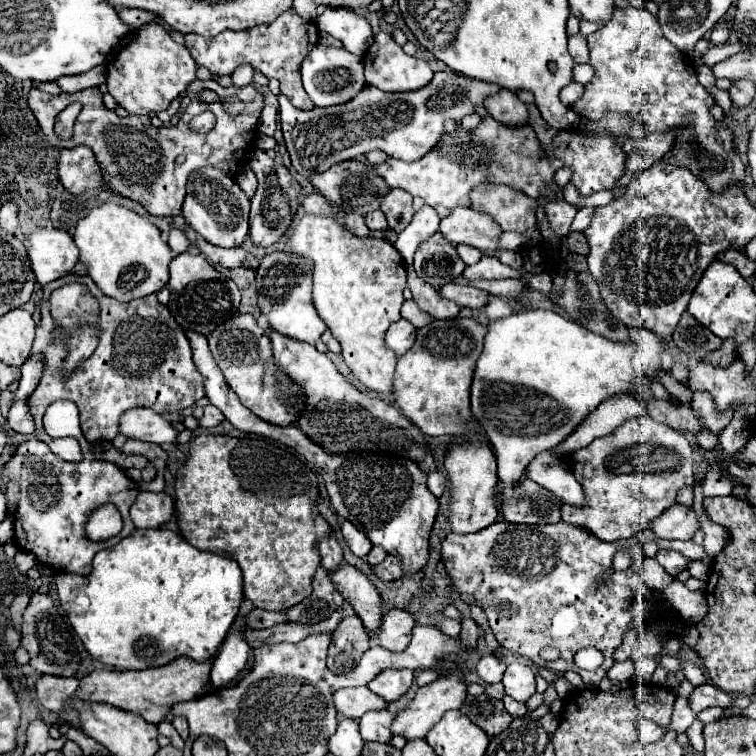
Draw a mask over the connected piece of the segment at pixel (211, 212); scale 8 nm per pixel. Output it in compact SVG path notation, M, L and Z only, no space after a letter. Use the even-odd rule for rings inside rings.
M202 167L200 171L194 171L194 175L190 175L186 189L188 189L188 193L186 193L186 199L184 199L184 205L182 205L182 215L184 215L186 223L198 235L202 235L206 241L210 241L212 245L240 247L242 241L248 235L250 199L244 195L240 185L236 183L236 179L218 171L216 167ZM224 207L230 207L234 211L226 211ZM234 217L240 219L240 221L234 221Z

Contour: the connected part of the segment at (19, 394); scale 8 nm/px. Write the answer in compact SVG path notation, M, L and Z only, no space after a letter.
M30 355L30 359L22 365L22 379L20 385L14 393L14 401L22 399L28 401L28 397L32 395L32 391L38 387L40 379L42 379L42 371L44 371L44 355Z

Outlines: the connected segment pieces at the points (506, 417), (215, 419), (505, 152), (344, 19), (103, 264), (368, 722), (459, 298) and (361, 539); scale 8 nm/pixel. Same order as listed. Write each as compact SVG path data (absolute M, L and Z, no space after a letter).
M520 311L490 323L484 351L476 363L472 381L472 415L484 427L498 459L498 477L506 485L502 499L512 497L512 483L522 477L534 455L554 449L606 399L636 393L636 373L632 359L636 343L614 343L582 325L558 315L556 311Z
M214 405L204 407L204 417L200 419L200 427L216 427L222 421L224 421L224 415Z
M490 115L482 117L480 125L466 133L462 125L456 127L456 135L444 133L434 151L428 151L422 159L414 163L388 159L382 165L376 165L378 175L386 179L390 187L400 187L408 191L412 197L422 197L426 205L434 207L440 217L446 217L454 207L470 207L470 191L478 185L506 185L528 197L554 197L554 191L548 189L556 169L562 163L558 159L550 159L542 155L540 141L530 125L522 127L506 127L504 123L496 123Z
M328 7L316 19L316 25L320 31L340 39L344 49L354 55L364 55L374 39L370 23L362 15L356 15L352 9Z
M104 203L92 209L84 219L80 219L76 225L74 241L80 249L80 261L88 267L88 275L94 279L94 283L100 287L104 295L116 301L132 301L132 299L140 299L140 297L158 293L170 279L168 265L174 259L174 253L170 251L168 243L162 241L160 229L148 219L140 217L138 213L126 207L120 207L116 203Z
M368 711L360 719L360 735L364 741L376 741L376 743L390 743L392 739L392 721L394 715L390 711Z
M448 283L444 287L438 289L442 297L458 303L460 307L470 307L470 309L480 309L488 303L488 297L490 293L488 291L482 291L482 289L476 289L472 285L454 285L454 283Z
M344 521L340 529L342 529L342 535L344 535L344 539L346 539L348 547L352 549L352 553L364 559L364 557L368 555L368 551L372 549L370 539L368 539L362 531L358 531L350 521Z

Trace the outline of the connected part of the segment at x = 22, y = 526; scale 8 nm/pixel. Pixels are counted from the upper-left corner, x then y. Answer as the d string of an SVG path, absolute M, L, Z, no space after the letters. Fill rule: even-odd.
M72 401L52 403L44 415L44 427L50 435L78 439L82 445L84 461L68 463L60 459L38 437L30 437L26 443L18 445L16 453L4 465L4 473L2 473L4 481L20 481L20 489L22 489L22 497L20 497L16 519L14 519L14 539L18 543L18 549L32 553L38 561L42 561L42 565L48 565L62 573L88 575L92 571L92 557L100 549L108 549L116 545L118 541L122 541L136 529L134 523L130 521L128 509L138 497L138 487L114 463L106 463L90 455L90 443L84 439L80 431L78 409L74 407ZM106 503L112 503L118 507L124 519L124 527L116 537L94 543L86 537L84 525L88 517L92 515L92 511Z

